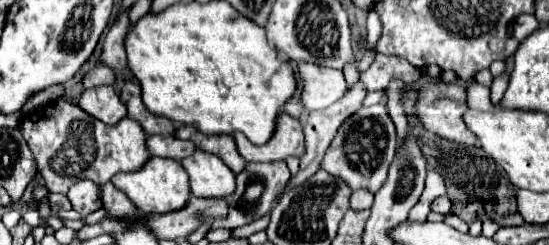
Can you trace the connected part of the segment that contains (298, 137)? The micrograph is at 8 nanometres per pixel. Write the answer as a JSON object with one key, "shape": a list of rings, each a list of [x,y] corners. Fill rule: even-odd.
{"shape":[[[282,114],[276,124],[276,132],[272,140],[264,146],[254,146],[248,142],[244,134],[234,134],[238,152],[244,156],[246,162],[276,162],[276,160],[286,160],[290,156],[300,158],[304,154],[304,132],[302,124],[288,116]]]}

